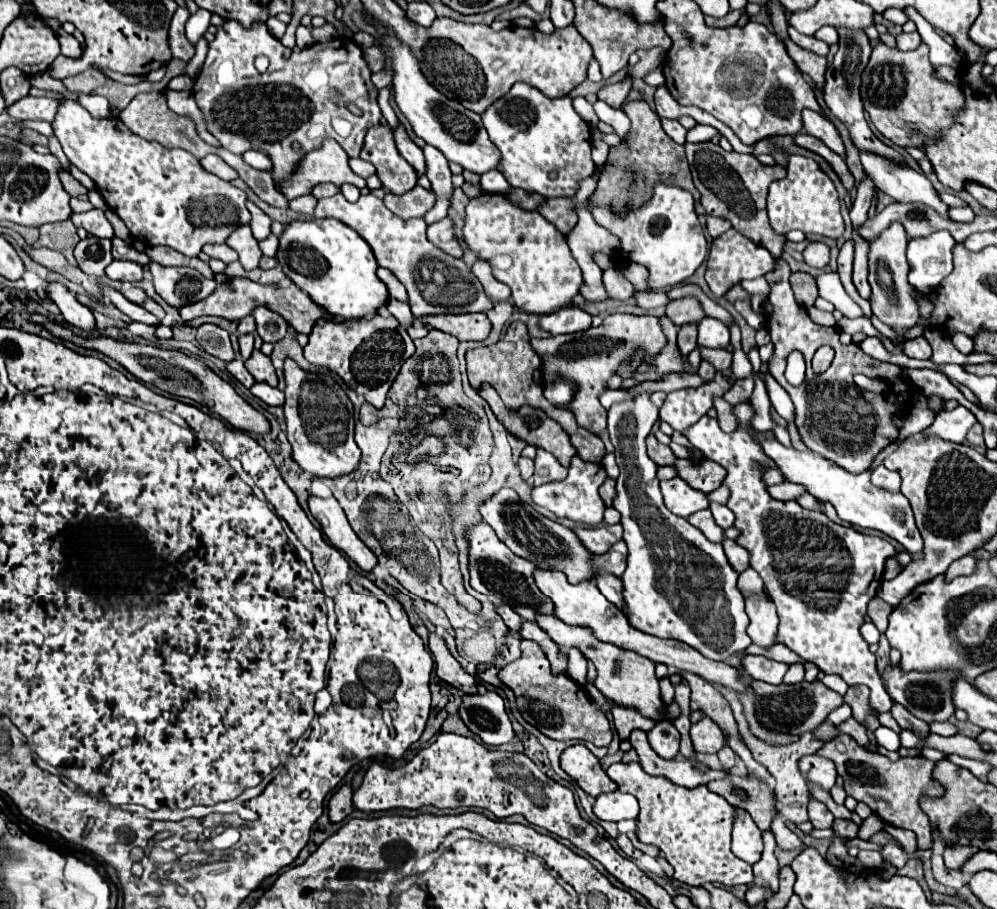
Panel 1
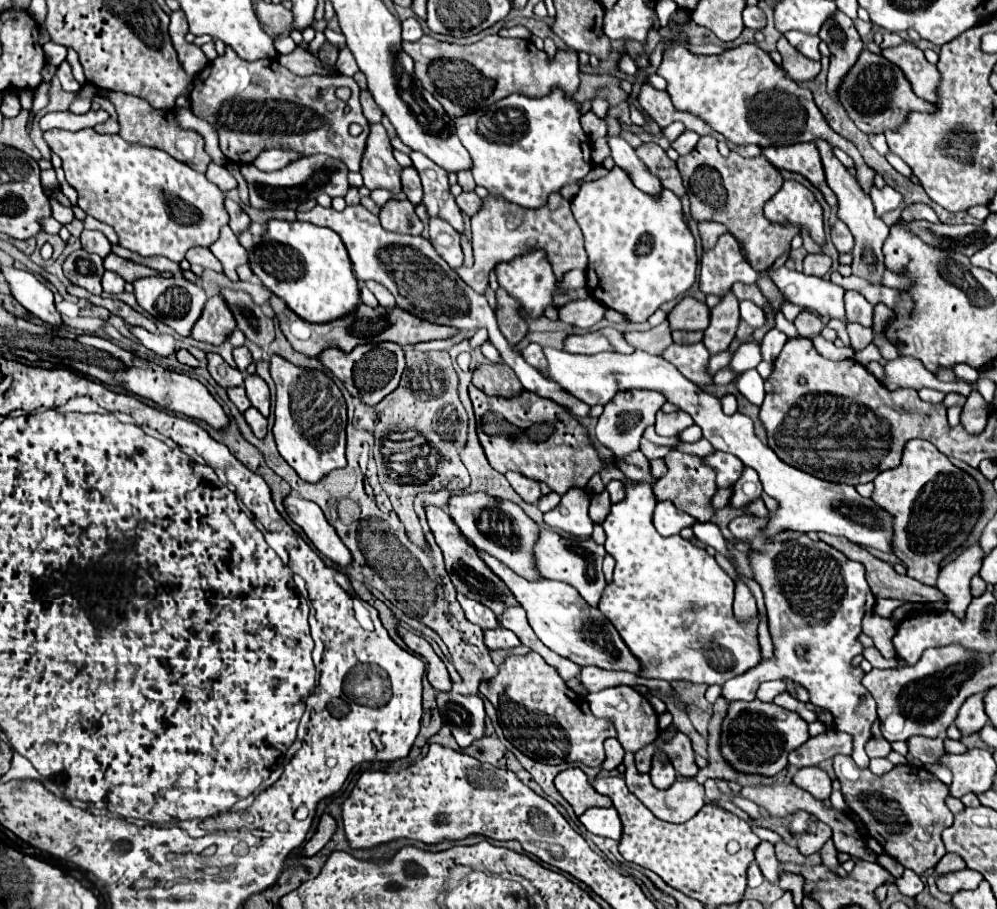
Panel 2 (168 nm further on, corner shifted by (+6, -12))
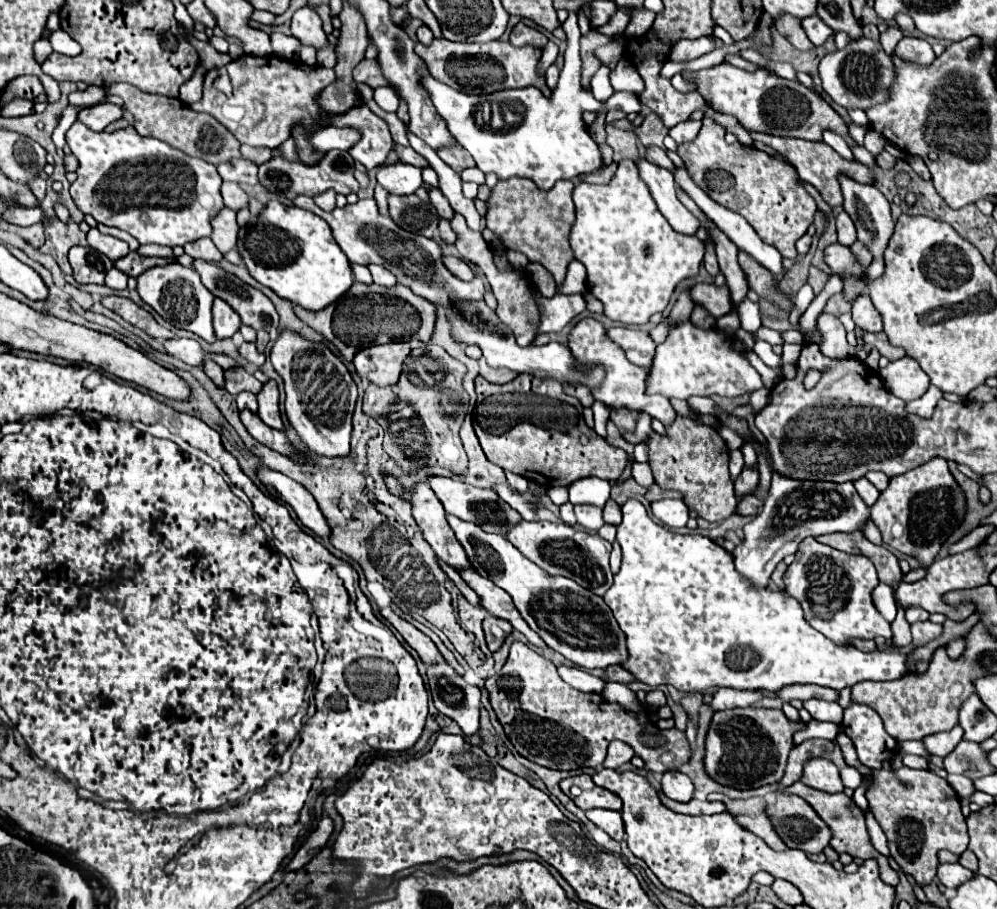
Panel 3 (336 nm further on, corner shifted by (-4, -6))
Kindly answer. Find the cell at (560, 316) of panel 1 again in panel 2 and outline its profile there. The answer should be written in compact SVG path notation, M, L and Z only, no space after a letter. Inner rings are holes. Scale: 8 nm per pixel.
M584 333L584 335L568 335L564 339L564 349L568 353L600 353L600 351L612 351L610 343L606 341L606 337L602 337L600 333Z

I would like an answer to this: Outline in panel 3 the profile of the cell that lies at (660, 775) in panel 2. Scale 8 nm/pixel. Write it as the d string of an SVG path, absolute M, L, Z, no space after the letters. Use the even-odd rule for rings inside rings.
M666 771L660 779L660 785L662 785L664 795L678 801L678 803L688 803L694 795L692 781L678 771Z

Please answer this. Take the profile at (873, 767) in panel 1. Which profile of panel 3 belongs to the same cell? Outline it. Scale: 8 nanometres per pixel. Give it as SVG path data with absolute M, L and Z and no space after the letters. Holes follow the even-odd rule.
M902 767L896 771L882 769L872 773L866 799L870 803L870 811L888 837L890 855L900 865L902 873L910 875L918 885L930 885L938 867L938 851L948 849L962 855L968 847L966 821L960 811L958 795L930 769L918 771Z

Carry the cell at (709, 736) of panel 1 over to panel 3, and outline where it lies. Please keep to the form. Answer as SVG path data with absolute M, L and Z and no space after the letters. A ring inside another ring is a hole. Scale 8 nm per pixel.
M522 641L512 643L506 665L498 675L486 681L486 691L490 695L490 705L516 751L542 767L558 771L574 771L580 767L598 765L602 767L606 749L614 739L630 745L652 773L664 773L670 769L670 765L662 761L662 755L666 753L674 757L674 767L690 759L684 731L660 731L650 723L646 731L646 725L640 723L636 715L628 713L622 705L608 703L602 695L582 693L564 683L556 671L556 665Z

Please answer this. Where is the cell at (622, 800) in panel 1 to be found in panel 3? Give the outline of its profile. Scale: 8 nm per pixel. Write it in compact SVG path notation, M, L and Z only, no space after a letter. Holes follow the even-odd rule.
M590 809L590 811L586 811L586 817L596 827L606 831L614 841L622 841L622 837L624 837L624 823L622 823L622 817L620 817L618 811L614 813L614 811L606 811L606 809Z

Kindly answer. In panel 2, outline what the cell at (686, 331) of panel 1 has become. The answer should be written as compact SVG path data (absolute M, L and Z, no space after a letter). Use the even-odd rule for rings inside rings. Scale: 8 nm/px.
M672 331L672 339L678 345L692 345L702 341L702 333L700 331Z

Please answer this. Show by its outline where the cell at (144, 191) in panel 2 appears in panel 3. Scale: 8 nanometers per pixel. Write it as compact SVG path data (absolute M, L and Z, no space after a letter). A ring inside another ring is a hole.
M76 121L66 133L66 141L70 151L80 161L76 171L78 179L70 185L70 195L84 215L92 215L102 225L128 231L142 245L158 243L174 247L196 241L200 237L210 237L210 219L224 207L220 195L222 179L214 165L198 157L190 157L160 139L142 137L134 127L114 133L94 133L82 121Z

